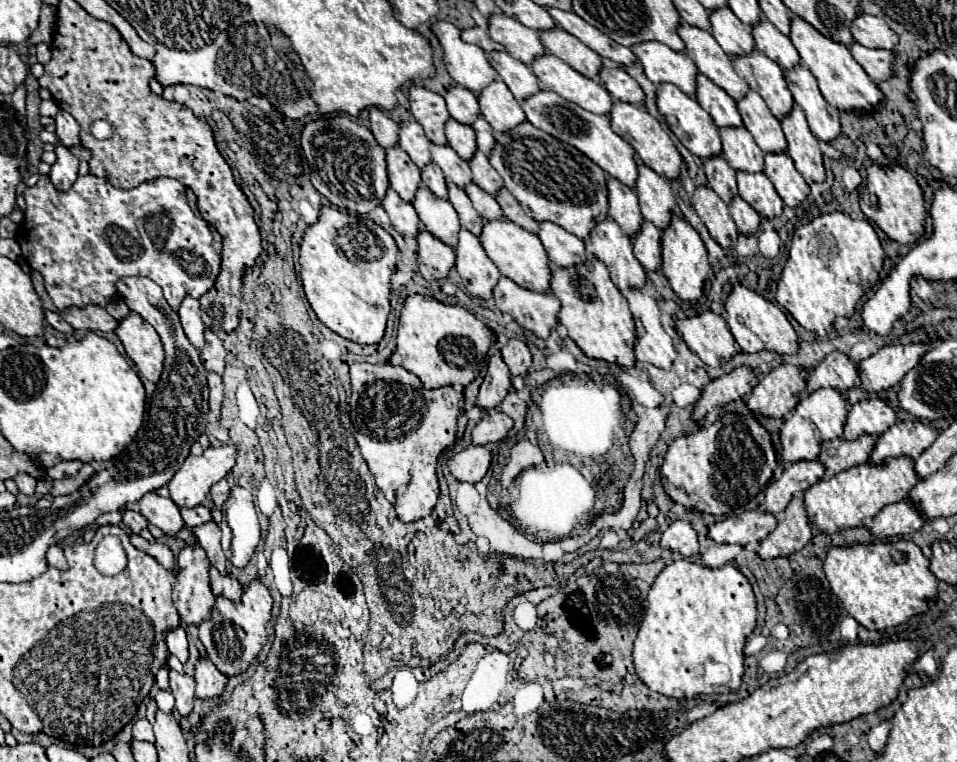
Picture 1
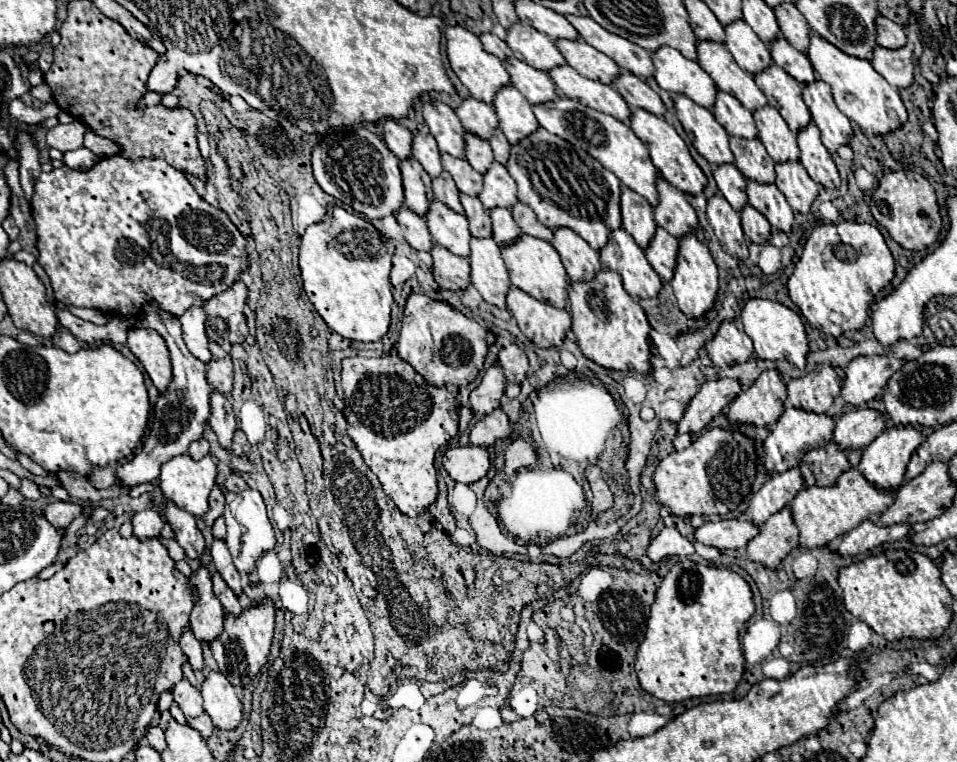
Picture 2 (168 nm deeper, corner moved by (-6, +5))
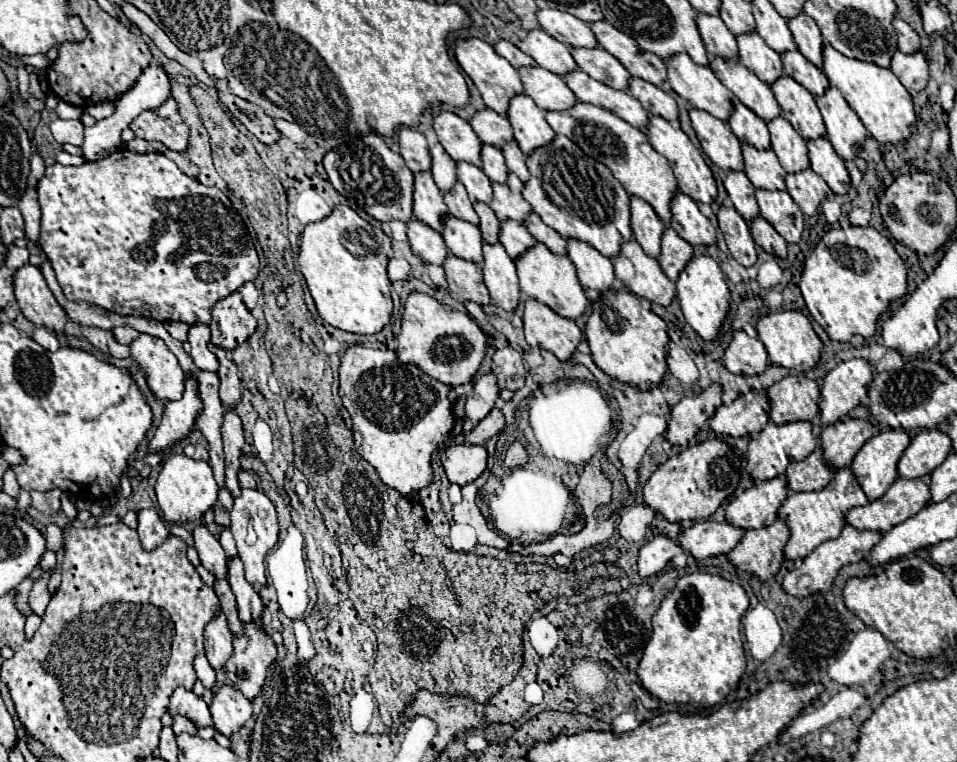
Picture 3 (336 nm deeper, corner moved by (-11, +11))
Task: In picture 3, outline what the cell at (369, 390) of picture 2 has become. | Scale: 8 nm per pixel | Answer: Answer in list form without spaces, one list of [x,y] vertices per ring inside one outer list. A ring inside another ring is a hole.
[[[354,345],[346,349],[342,355],[340,363],[340,399],[346,411],[352,417],[352,433],[354,441],[358,447],[358,453],[364,461],[368,461],[380,475],[380,479],[396,489],[400,495],[408,497],[414,491],[420,491],[422,487],[428,487],[432,483],[432,467],[430,467],[430,455],[442,443],[452,425],[454,425],[454,415],[452,415],[452,403],[448,401],[450,387],[444,383],[438,383],[436,379],[430,379],[424,371],[420,371],[414,365],[400,363],[396,353],[386,349],[368,349],[362,345]]]

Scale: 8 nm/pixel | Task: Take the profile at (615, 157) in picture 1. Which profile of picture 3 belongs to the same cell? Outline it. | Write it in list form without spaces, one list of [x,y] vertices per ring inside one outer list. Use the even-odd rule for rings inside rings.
[[[576,103],[566,111],[548,111],[546,121],[558,135],[566,135],[570,141],[574,141],[588,157],[604,163],[622,183],[628,195],[644,199],[664,223],[670,223],[670,201],[678,191],[678,183],[668,159],[652,149],[648,137],[640,129],[632,127],[610,111],[588,103]]]

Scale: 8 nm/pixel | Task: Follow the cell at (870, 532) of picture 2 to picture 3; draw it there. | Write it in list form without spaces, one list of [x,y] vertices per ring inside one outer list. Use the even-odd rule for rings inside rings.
[[[846,525],[846,527],[842,529],[842,533],[840,533],[840,537],[822,543],[822,545],[816,547],[808,557],[804,557],[804,559],[802,559],[802,565],[800,565],[800,567],[794,567],[794,569],[784,577],[782,589],[784,589],[788,595],[796,597],[796,599],[804,599],[804,597],[808,597],[808,595],[812,595],[812,593],[816,593],[816,591],[820,591],[820,593],[830,591],[832,581],[834,581],[834,577],[838,575],[838,571],[840,571],[846,563],[858,563],[862,557],[866,557],[866,555],[870,553],[870,547],[874,547],[874,543],[878,543],[880,537],[882,537],[880,533],[874,533],[874,531],[858,531],[858,529],[850,527],[850,525]],[[800,575],[810,575],[810,577],[812,577],[812,585],[810,585],[808,589],[804,589],[804,591],[796,589],[796,579],[798,579]]]

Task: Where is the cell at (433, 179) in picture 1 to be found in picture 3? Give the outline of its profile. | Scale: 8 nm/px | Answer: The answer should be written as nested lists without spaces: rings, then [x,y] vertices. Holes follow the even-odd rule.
[[[460,181],[452,187],[452,191],[448,191],[444,195],[444,203],[448,207],[448,215],[452,215],[456,219],[462,219],[462,221],[468,221],[472,225],[478,225],[478,215],[472,209],[472,203],[466,195],[466,189]]]

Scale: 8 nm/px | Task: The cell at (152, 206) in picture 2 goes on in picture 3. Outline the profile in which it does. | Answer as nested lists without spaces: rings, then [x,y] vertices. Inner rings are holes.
[[[118,149],[114,155],[84,163],[80,167],[66,167],[60,163],[54,163],[46,167],[46,175],[40,179],[38,187],[38,203],[42,209],[42,221],[44,227],[40,227],[40,247],[48,255],[52,269],[56,273],[56,279],[64,291],[64,295],[70,301],[76,303],[90,303],[96,307],[102,307],[106,311],[118,313],[118,315],[140,315],[156,321],[182,321],[188,325],[208,325],[212,321],[210,309],[216,301],[236,293],[244,283],[254,281],[258,275],[258,253],[254,249],[254,241],[248,233],[248,229],[242,223],[242,217],[232,207],[230,199],[216,187],[206,187],[198,179],[184,175],[174,161],[166,159],[162,153],[132,153],[128,149]]]

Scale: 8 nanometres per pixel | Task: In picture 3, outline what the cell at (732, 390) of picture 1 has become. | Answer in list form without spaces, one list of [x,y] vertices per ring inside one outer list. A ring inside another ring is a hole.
[[[718,383],[710,385],[704,393],[696,397],[684,397],[670,411],[668,427],[664,431],[666,441],[676,447],[688,445],[696,437],[700,427],[706,425],[712,419],[714,411],[722,405],[720,397],[722,397],[722,389]]]

